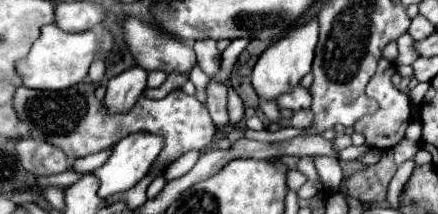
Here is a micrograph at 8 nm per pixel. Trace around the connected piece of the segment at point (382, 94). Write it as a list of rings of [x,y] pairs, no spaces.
[[[386,58],[379,60],[377,72],[373,74],[373,78],[367,84],[367,96],[377,100],[379,110],[371,116],[363,116],[353,128],[355,132],[361,132],[365,136],[365,144],[369,148],[377,148],[377,150],[389,150],[393,148],[399,140],[403,140],[407,126],[411,124],[412,110],[411,102],[404,93],[394,87],[391,77],[396,73],[397,67],[394,63]]]

